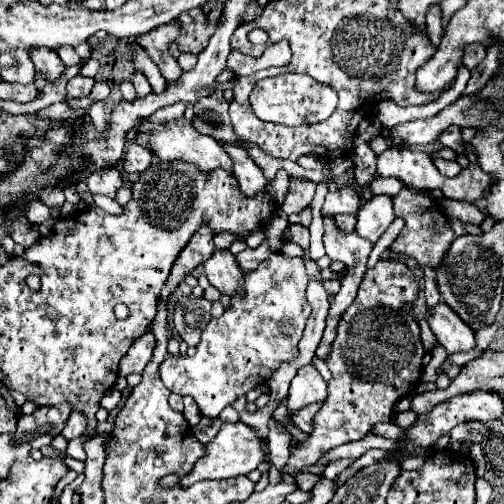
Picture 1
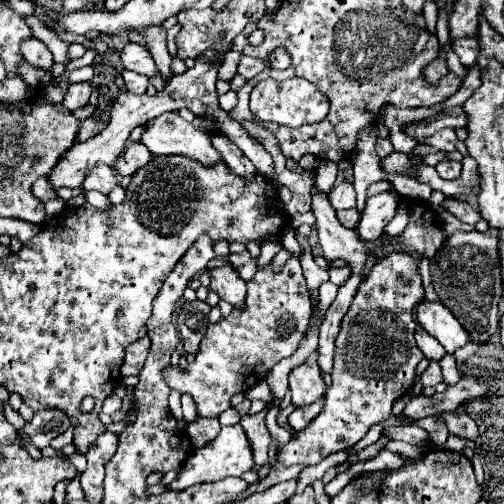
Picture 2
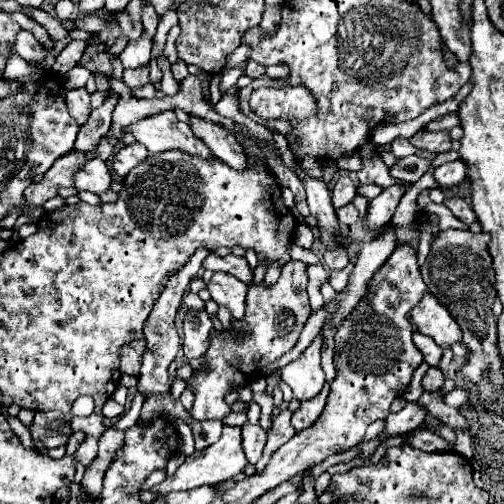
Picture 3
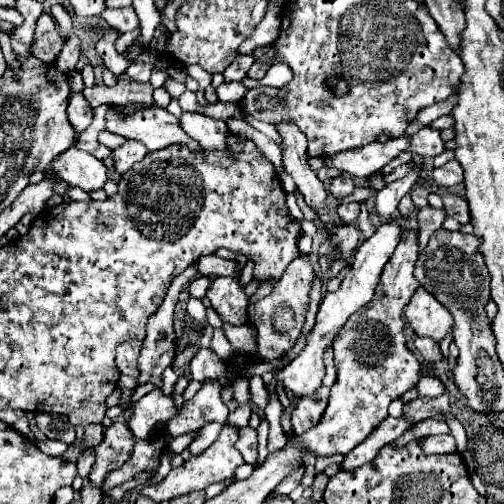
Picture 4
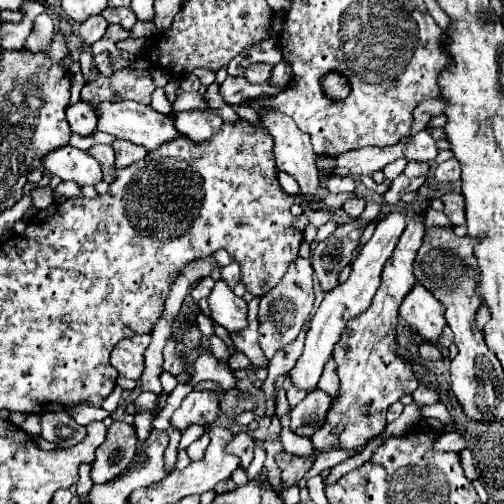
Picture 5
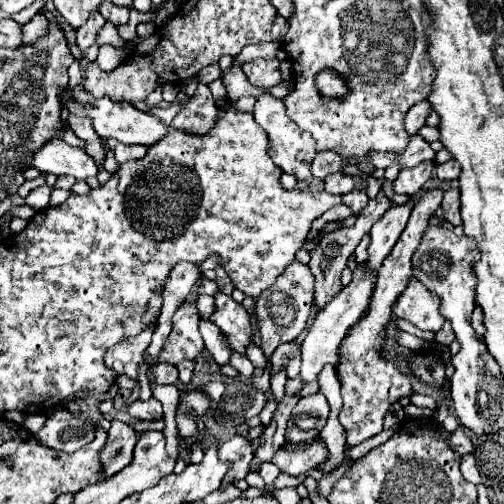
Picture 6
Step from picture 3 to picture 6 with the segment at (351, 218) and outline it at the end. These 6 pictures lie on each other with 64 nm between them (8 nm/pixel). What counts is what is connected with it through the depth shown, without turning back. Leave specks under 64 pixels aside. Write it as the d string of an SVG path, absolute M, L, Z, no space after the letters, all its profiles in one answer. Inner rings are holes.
M352 190L352 192L348 192L348 194L342 196L342 202L352 210L354 216L358 216L366 208L368 196L364 192L360 192L360 190Z

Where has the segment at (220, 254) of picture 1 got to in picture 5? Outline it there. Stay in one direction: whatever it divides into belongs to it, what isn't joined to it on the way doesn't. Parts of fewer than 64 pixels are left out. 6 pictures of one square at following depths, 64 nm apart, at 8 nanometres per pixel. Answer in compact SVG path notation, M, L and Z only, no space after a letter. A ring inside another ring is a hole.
M218 280L212 294L208 296L210 304L210 318L224 326L228 332L238 332L248 326L246 316L248 316L248 304L244 298L236 296L232 288L224 282Z

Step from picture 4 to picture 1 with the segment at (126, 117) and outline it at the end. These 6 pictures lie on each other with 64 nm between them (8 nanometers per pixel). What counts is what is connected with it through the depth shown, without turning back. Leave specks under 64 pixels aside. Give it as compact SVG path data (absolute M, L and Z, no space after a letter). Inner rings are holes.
M184 118L166 122L166 130L152 130L150 132L150 146L152 146L152 152L156 152L156 156L160 156L160 160L192 162L204 174L208 174L216 168L224 168L226 172L232 174L232 158L228 156L228 152L224 152L222 144L212 136L204 136L204 134L196 132L196 128L192 128L192 124Z

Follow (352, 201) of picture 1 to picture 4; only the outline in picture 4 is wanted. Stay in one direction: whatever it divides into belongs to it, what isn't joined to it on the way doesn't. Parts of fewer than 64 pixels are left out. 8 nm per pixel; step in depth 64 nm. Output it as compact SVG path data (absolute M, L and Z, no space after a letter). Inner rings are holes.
M342 174L338 178L332 180L332 186L330 186L330 192L336 200L342 200L346 196L350 196L354 192L354 180L350 174Z

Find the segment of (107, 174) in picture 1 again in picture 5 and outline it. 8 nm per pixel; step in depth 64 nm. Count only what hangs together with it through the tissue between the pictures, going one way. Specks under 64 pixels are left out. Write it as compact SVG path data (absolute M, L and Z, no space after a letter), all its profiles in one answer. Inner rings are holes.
M74 146L52 152L52 156L44 160L44 168L50 174L60 176L62 180L76 182L78 186L96 186L98 182L102 182L100 162L92 158L86 150L78 150Z

